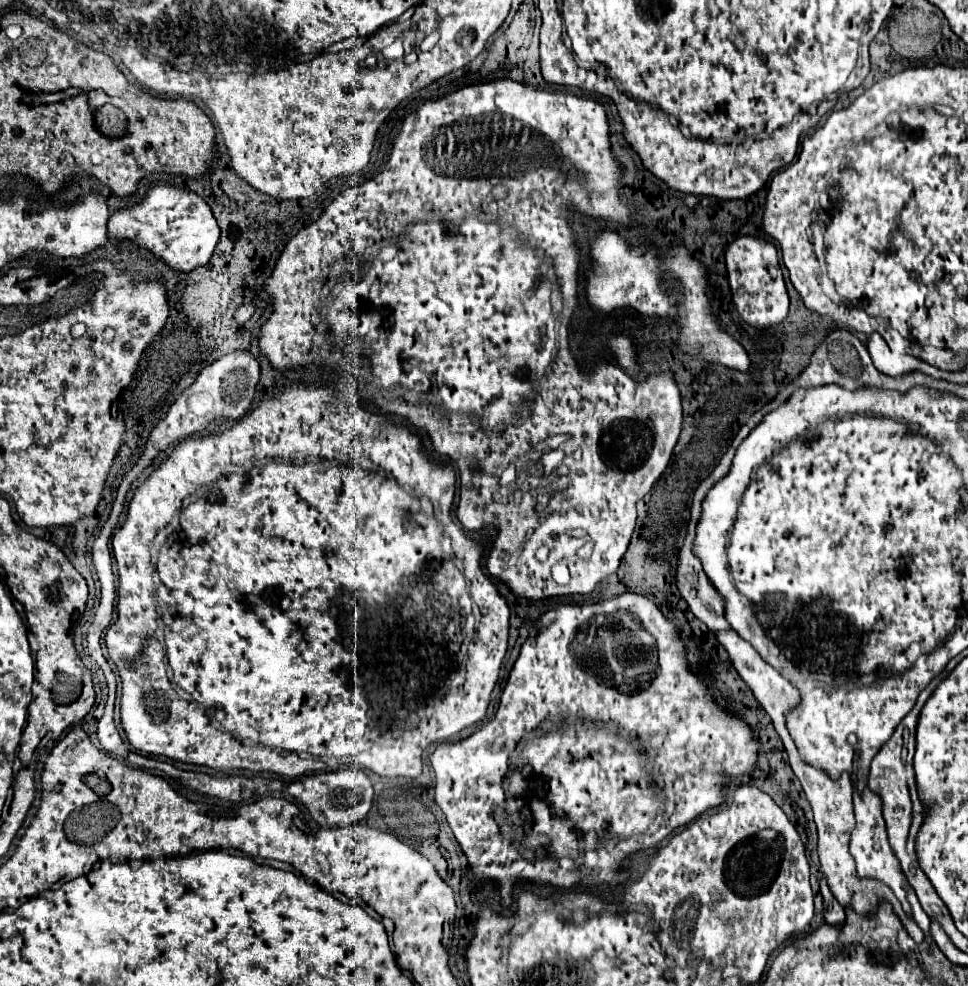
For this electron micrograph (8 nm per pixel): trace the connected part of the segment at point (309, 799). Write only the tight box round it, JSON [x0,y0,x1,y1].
[285,770,373,826]

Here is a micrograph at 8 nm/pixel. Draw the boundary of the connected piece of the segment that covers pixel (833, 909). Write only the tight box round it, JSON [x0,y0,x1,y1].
[821,880,845,926]

